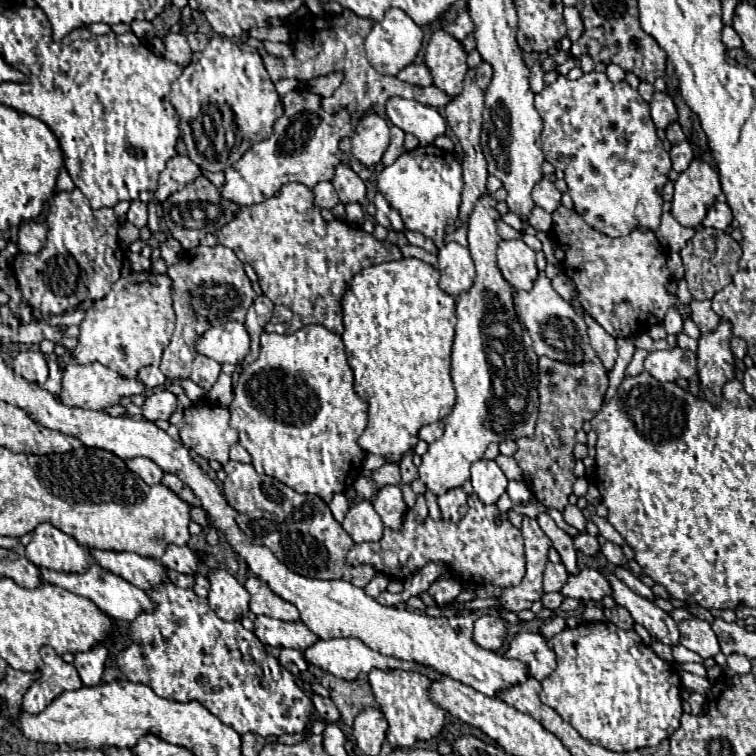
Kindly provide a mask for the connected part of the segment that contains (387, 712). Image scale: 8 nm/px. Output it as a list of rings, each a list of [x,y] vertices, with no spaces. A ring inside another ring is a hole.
[[[372,669],[368,675],[368,681],[372,685],[374,697],[384,713],[384,717],[388,719],[388,733],[386,739],[388,743],[396,749],[408,749],[412,747],[416,741],[428,741],[440,735],[442,727],[444,727],[444,709],[434,705],[430,695],[428,695],[428,677],[422,673],[412,673],[412,671],[380,671],[380,669]]]

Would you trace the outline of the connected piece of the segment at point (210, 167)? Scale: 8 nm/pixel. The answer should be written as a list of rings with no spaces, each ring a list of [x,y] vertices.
[[[220,35],[210,39],[196,63],[184,67],[182,75],[172,83],[170,101],[180,115],[188,157],[204,171],[226,171],[254,143],[268,139],[276,119],[284,113],[262,57],[242,51]]]

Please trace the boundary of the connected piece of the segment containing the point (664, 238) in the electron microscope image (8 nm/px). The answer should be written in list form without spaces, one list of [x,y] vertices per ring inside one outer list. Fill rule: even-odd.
[[[664,213],[662,215],[662,223],[660,227],[656,229],[656,237],[660,241],[660,245],[668,251],[680,251],[686,241],[690,241],[694,235],[694,229],[688,229],[688,227],[682,227],[670,213]]]

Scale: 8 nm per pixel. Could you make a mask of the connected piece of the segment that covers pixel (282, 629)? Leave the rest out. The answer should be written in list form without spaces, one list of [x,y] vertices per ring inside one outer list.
[[[256,617],[254,621],[256,629],[254,635],[264,643],[272,647],[290,647],[304,651],[312,643],[318,641],[318,637],[302,623],[302,621],[280,621],[280,619],[270,619],[270,617]]]

